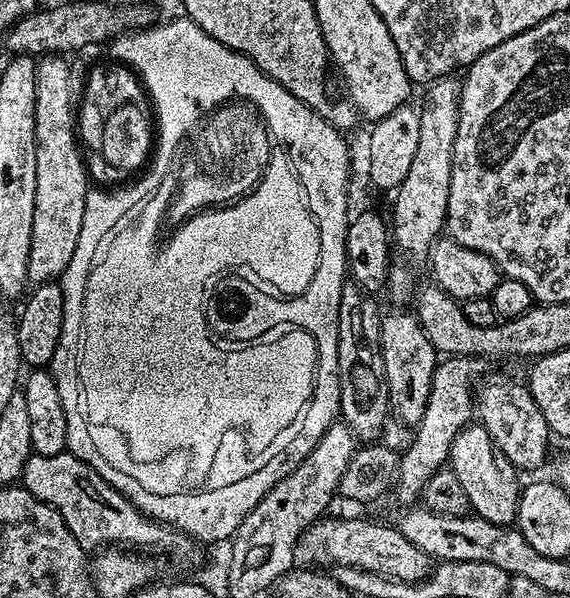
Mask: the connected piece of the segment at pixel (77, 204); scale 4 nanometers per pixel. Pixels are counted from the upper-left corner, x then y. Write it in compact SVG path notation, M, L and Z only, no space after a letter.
M64 56L40 58L35 87L35 224L31 226L31 259L27 259L27 275L34 286L57 281L71 263L75 247L79 247L79 231L83 227L83 203L91 181L81 162L82 146L75 124L73 73Z

